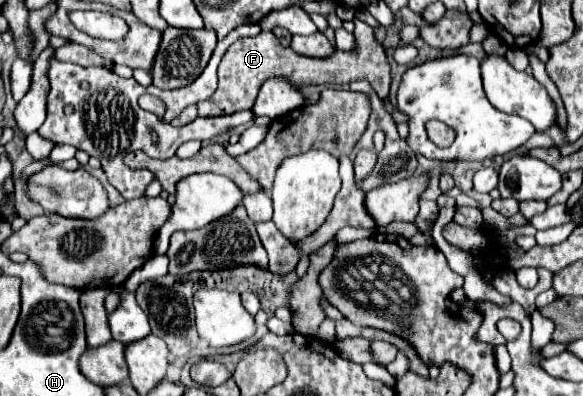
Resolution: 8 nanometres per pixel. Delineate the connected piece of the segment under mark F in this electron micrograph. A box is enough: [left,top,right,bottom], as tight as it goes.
[199,19,389,117]

